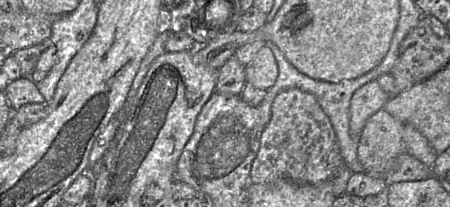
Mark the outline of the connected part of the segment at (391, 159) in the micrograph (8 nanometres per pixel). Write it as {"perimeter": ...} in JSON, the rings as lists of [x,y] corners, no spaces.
{"perimeter":[[[381,109],[368,118],[358,144],[358,161],[363,172],[383,180],[387,186],[399,181],[420,181],[432,177],[432,168],[411,156],[403,138],[405,124]]]}

